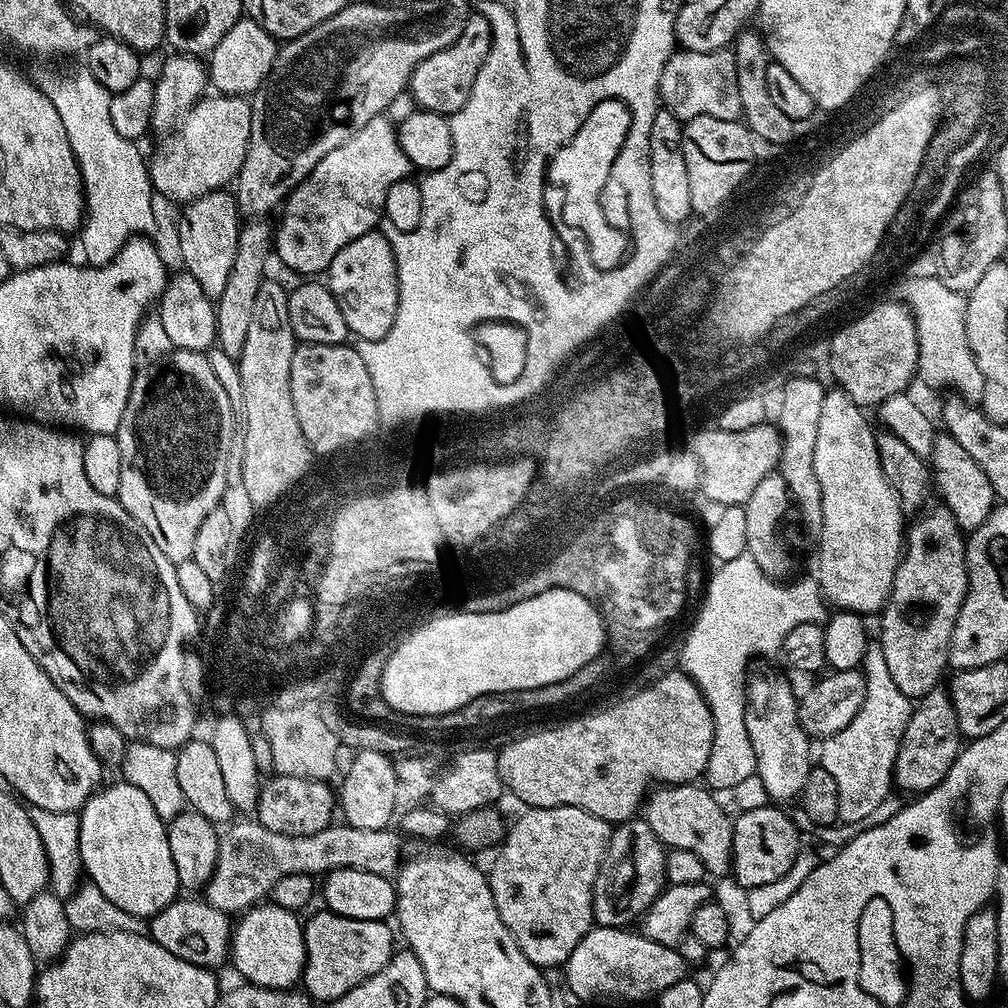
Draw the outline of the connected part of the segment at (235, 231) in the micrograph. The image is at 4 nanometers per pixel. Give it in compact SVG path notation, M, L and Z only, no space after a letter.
M221 190L211 192L202 198L192 200L189 204L183 205L180 216L180 225L176 228L176 240L180 243L180 260L183 271L190 273L198 286L213 301L216 301L222 294L222 289L226 287L226 281L230 278L230 269L234 267L234 254L240 245L240 229L242 227L242 217L236 207L236 198L231 191Z

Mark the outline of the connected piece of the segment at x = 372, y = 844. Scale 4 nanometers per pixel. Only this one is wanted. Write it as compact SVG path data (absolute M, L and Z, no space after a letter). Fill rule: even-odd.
M255 819L241 820L244 820L241 824L229 823L225 827L229 828L219 833L218 862L214 866L214 874L202 889L203 899L210 906L229 914L243 913L261 903L271 893L274 882L278 882L278 878L286 878L286 874L306 874L316 878L335 868L357 868L392 878L400 870L402 836L391 827L358 830L358 826L333 822L318 830L318 834L287 836L266 830L266 826Z

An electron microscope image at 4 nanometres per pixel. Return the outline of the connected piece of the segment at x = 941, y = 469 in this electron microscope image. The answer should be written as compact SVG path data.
M937 435L930 457L930 471L934 477L935 491L940 491L940 496L944 499L941 500L943 507L948 508L950 514L954 514L961 532L970 534L986 522L986 518L998 503L996 491L994 486L990 486L990 478L982 474L978 462L974 462L974 458L970 458L970 454L966 454L966 450L962 450L962 446L958 446L952 436Z

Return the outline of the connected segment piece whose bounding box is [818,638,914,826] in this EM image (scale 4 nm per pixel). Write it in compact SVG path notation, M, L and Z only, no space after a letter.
M869 639L864 651L862 673L865 678L865 700L861 708L844 729L838 730L819 745L821 746L820 760L818 756L819 767L826 769L838 786L838 814L841 825L863 825L864 820L870 817L870 814L881 805L882 800L893 791L894 762L898 758L898 746L902 742L902 734L906 734L906 722L910 722L914 707L913 701L906 694L902 694L902 690L898 690L894 677L890 675L890 669L886 667L886 654L882 654L879 639Z

